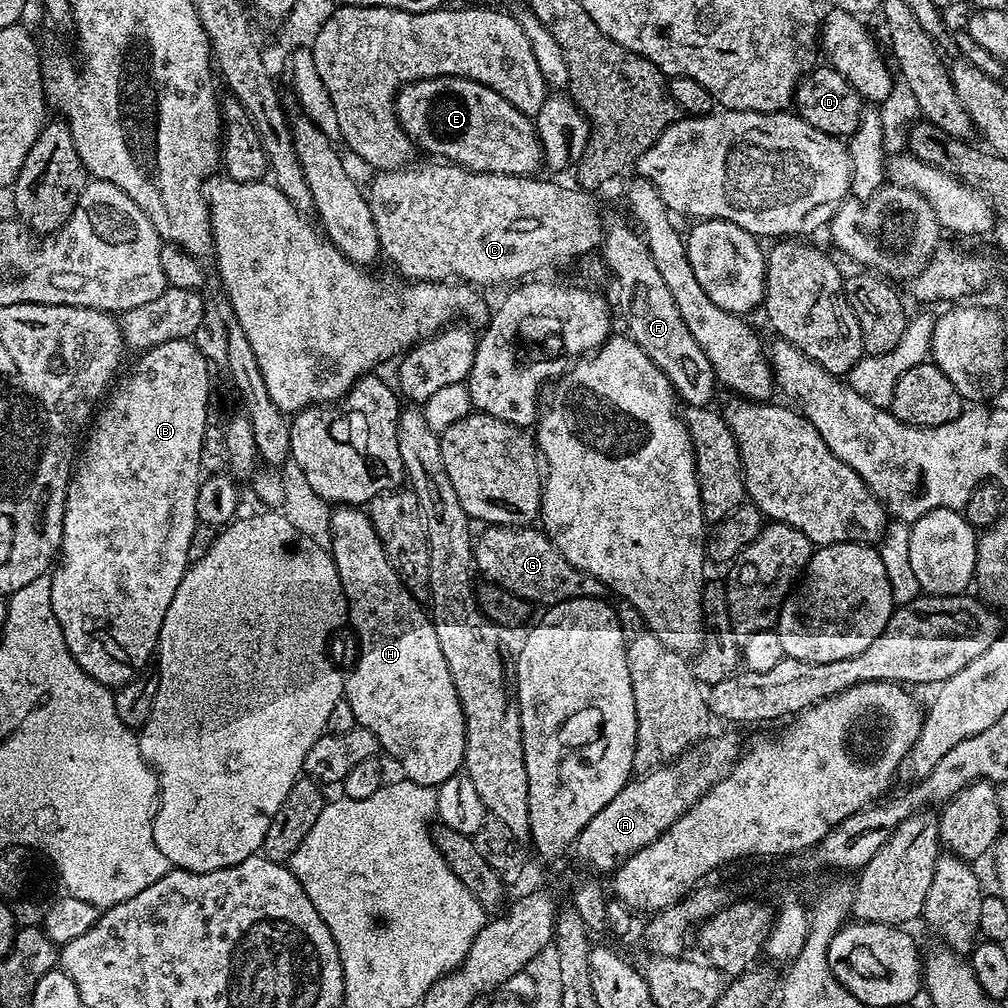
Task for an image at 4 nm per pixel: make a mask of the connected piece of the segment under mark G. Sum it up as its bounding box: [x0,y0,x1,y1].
[474,526,605,606]

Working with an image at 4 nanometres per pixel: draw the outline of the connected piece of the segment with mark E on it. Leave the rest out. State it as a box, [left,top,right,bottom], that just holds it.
[396,76,542,177]

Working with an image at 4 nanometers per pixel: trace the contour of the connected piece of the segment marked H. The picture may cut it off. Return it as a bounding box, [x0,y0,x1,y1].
[329,506,466,790]

